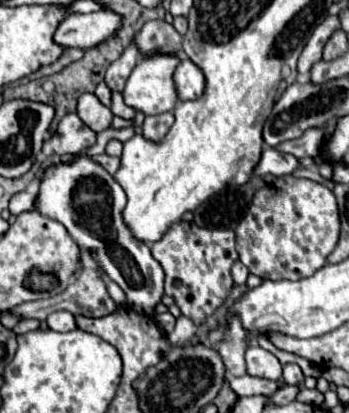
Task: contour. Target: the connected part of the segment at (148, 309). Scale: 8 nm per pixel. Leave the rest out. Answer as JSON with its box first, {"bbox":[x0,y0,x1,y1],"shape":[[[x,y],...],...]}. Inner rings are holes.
{"bbox":[35,157,163,317],"shape":[[[81,157],[71,165],[53,165],[43,175],[35,207],[41,215],[61,221],[81,249],[97,249],[97,265],[101,265],[101,271],[125,291],[127,305],[141,315],[155,317],[155,307],[163,297],[163,269],[147,245],[129,237],[129,229],[125,229],[125,223],[121,221],[125,193],[113,181],[111,173],[89,157]],[[103,197],[117,197],[117,225],[107,217]]]}

